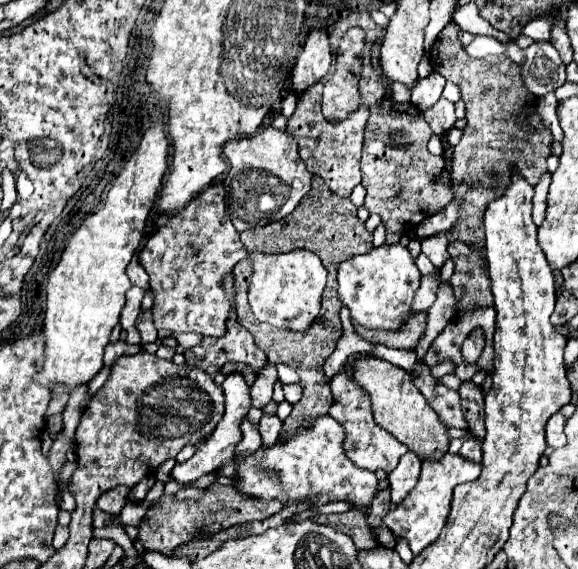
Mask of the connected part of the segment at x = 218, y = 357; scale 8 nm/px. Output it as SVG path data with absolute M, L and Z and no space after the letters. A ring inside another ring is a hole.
M232 306L226 334L222 338L208 338L206 336L202 340L202 344L186 350L184 356L186 356L186 364L198 366L210 376L214 376L214 372L220 366L224 366L228 360L246 362L254 370L258 370L266 362L266 356L254 344L252 334L244 326L240 326L240 322L236 320L234 306Z

